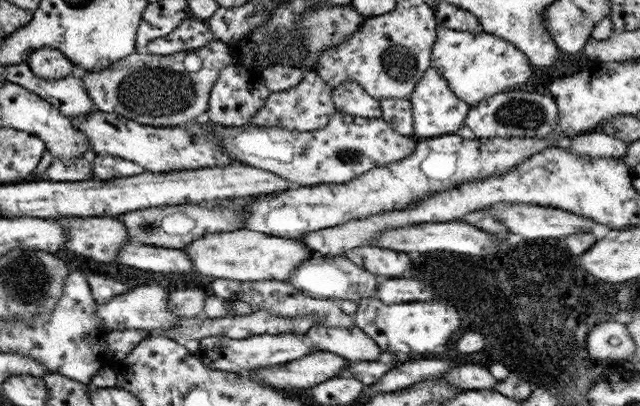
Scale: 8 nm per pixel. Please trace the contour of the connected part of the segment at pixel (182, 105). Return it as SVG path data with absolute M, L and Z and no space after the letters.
M219 40L194 50L201 57L201 69L188 71L183 64L187 51L173 55L139 53L124 57L97 72L86 71L82 81L97 109L119 113L142 125L173 127L203 119L210 109L210 96L223 68L235 58L232 45Z

